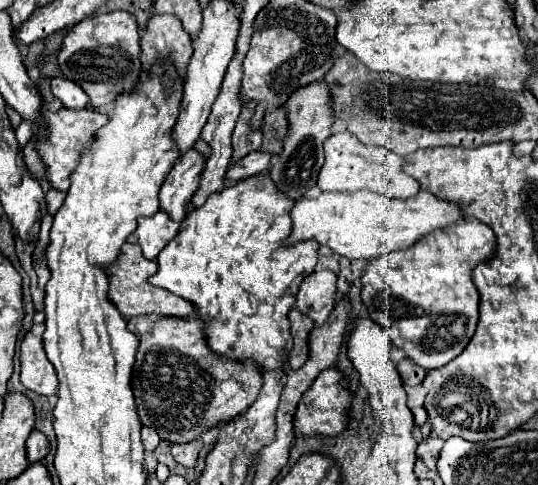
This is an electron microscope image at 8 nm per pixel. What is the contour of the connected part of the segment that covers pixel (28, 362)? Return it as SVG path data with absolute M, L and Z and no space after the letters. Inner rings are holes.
M45 323L33 325L19 347L21 383L39 395L51 397L57 395L59 379L55 375L55 367L51 367L51 361L43 351L43 331L45 331Z

